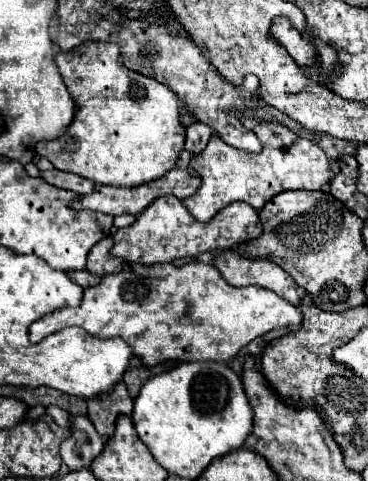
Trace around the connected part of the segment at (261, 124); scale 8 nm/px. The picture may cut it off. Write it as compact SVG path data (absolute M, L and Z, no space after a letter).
M242 116L240 119L246 128L259 134L264 149L260 153L250 153L226 145L218 135L210 137L208 147L202 153L194 155L190 163L190 171L202 179L202 185L192 197L182 201L184 207L198 221L204 223L210 221L220 209L236 201L244 201L250 207L260 211L266 205L266 201L270 201L274 195L282 191L322 189L322 185L330 183L330 179L338 173L340 169L338 161L328 159L316 143L298 137L288 127L270 121L260 121L253 117Z

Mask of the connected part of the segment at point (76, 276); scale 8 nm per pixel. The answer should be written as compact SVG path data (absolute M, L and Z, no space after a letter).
M80 269L80 271L68 271L68 277L74 281L74 283L78 283L80 287L92 287L92 285L98 285L100 283L100 277L96 277L96 275L92 275L90 271L86 271L86 269Z

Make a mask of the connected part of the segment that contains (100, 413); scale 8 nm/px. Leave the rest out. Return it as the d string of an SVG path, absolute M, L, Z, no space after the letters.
M120 381L114 385L110 393L96 395L94 399L86 399L86 405L88 405L88 417L94 423L96 431L108 439L114 433L118 415L130 415L134 401L128 395L126 385Z

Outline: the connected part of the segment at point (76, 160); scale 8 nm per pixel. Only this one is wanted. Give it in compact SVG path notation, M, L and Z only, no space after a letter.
M86 43L66 53L58 51L56 65L76 103L76 113L74 123L70 123L60 137L36 145L38 155L46 157L56 169L70 171L100 185L114 187L136 187L140 183L162 177L174 167L180 151L184 149L184 127L178 119L178 109L182 107L182 103L174 97L172 91L168 91L166 85L124 67L114 43Z

